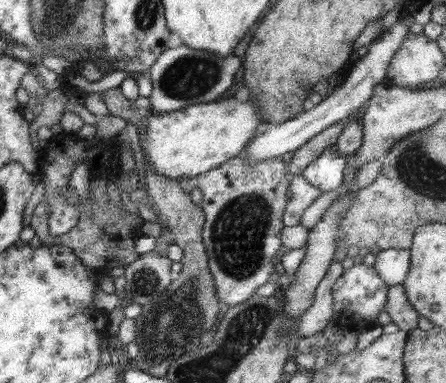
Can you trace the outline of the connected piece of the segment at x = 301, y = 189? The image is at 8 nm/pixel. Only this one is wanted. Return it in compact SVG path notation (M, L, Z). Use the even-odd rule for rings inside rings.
M295 174L291 180L288 180L287 192L291 192L291 198L286 202L282 216L282 224L285 228L297 226L303 210L320 195L319 189L311 186L303 178L303 174Z

